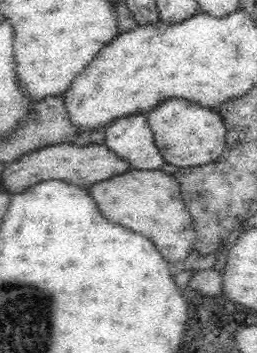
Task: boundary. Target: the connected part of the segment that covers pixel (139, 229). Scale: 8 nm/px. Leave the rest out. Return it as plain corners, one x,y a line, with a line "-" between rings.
129,169
86,189
94,206
108,222
146,236
152,244
156,244
157,251
166,262
180,260
190,254
193,231
179,199
178,185
170,174
161,169

